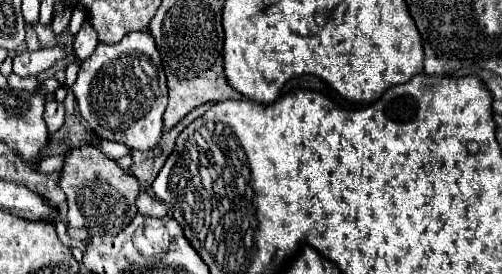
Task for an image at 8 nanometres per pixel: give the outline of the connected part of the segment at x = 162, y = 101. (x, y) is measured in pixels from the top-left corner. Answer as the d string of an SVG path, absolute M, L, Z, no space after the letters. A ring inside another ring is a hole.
M131 32L119 44L99 44L93 56L81 64L71 90L77 98L77 108L81 116L87 120L97 136L121 142L131 150L151 150L151 146L159 142L159 136L163 134L163 112L167 108L169 96L161 58L149 32Z

